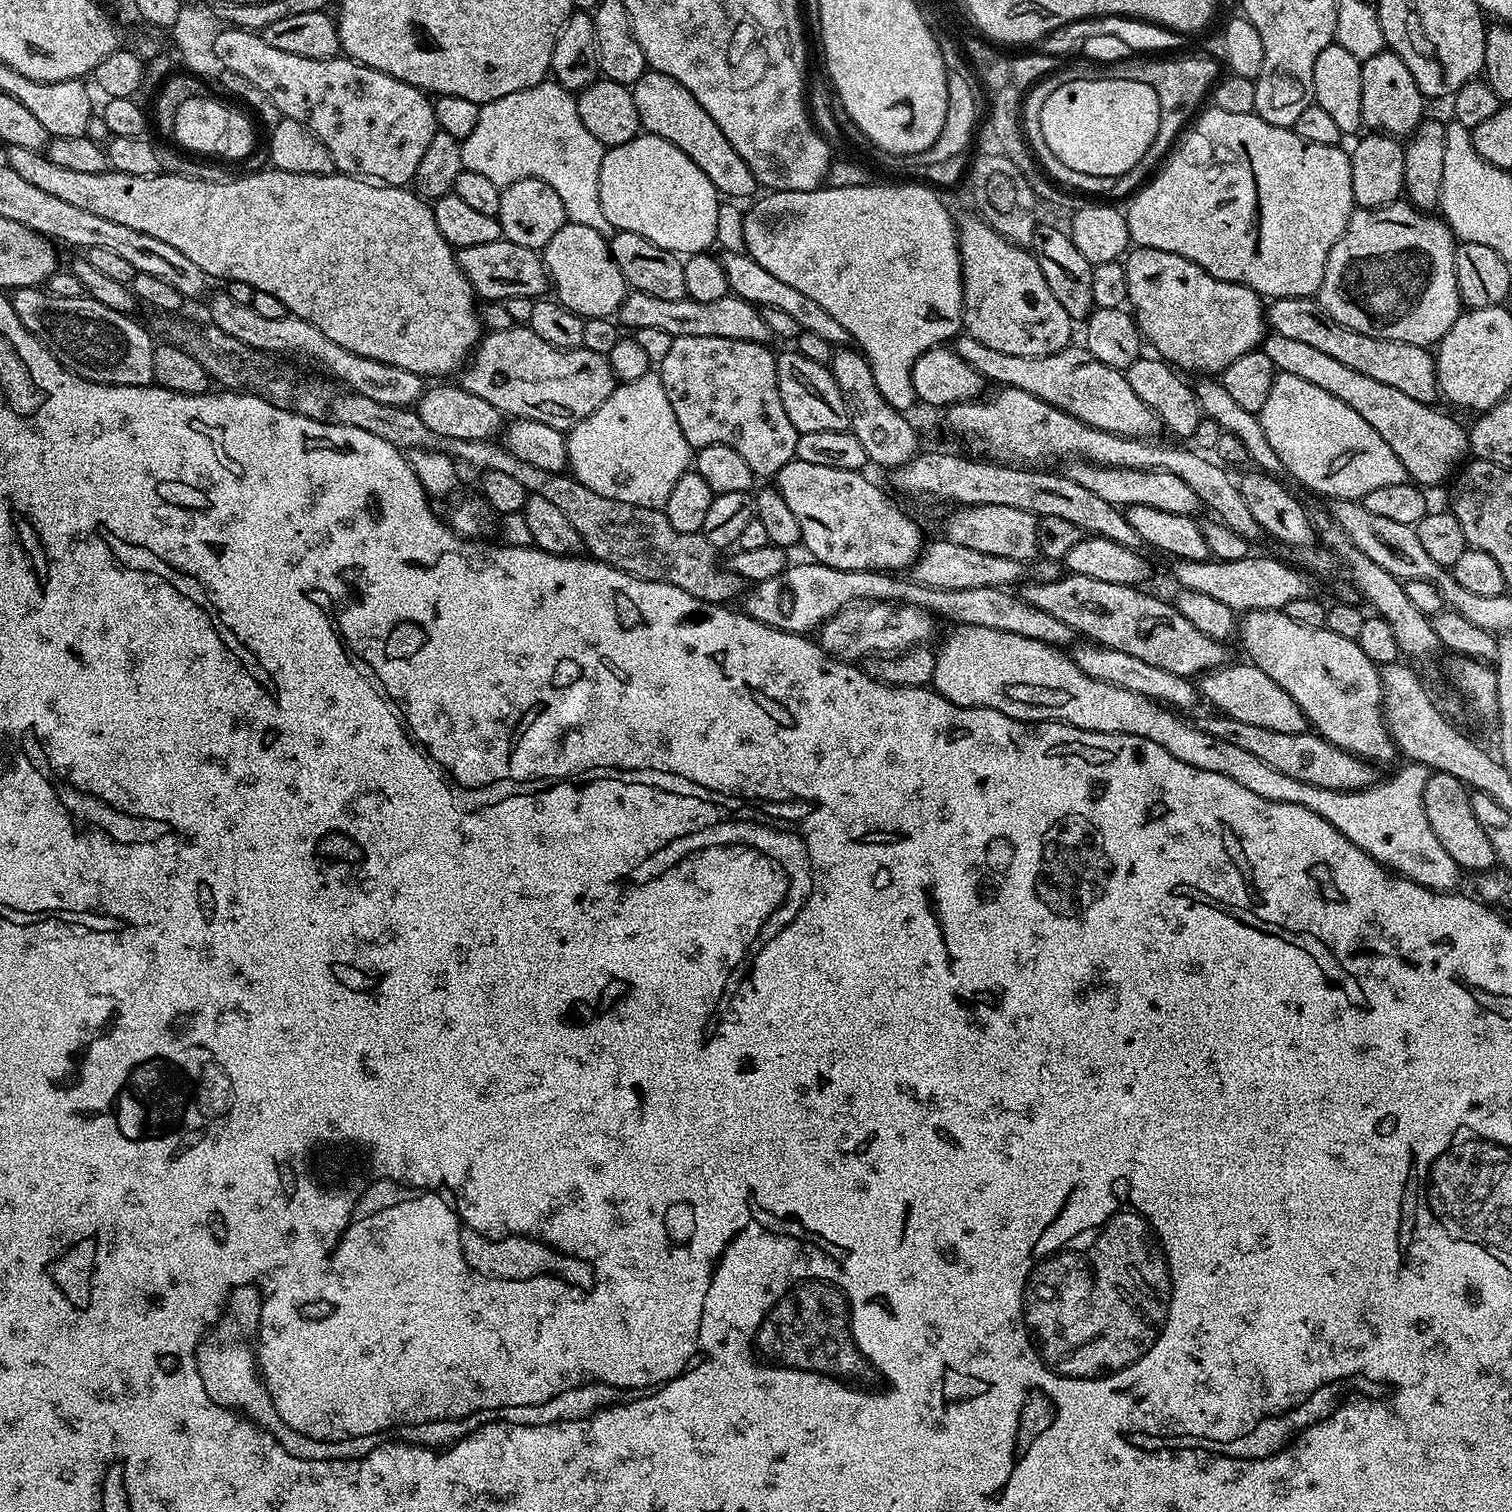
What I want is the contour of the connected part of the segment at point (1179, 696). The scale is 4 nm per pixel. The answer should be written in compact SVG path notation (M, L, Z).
M1080 642L1076 649L1071 649L1072 661L1100 682L1110 682L1114 686L1122 686L1122 690L1134 690L1134 694L1142 694L1157 704L1189 714L1202 704L1199 687L1189 677L1182 674L1170 674L1170 670L1162 670L1158 666L1150 666L1150 662L1142 662L1142 658L1134 658L1134 654L1122 654L1122 650L1106 648L1102 644Z

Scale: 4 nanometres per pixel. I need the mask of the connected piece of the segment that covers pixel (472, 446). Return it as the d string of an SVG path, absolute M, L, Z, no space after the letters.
M493 439L444 440L442 448L444 452L461 465L463 463L469 464L470 467L480 468L479 470L484 472L498 470L501 474L506 474L510 478L515 478L517 482L522 482L525 493L541 496L549 500L570 521L570 526L574 526L574 530L578 530L589 557L601 560L604 564L614 566L626 574L637 576L643 580L664 580L668 584L686 590L686 594L694 594L694 598L705 600L711 604L732 602L736 595L739 597L745 591L745 581L738 574L734 574L731 568L725 566L722 560L716 557L719 556L718 550L704 535L700 532L679 532L674 530L674 526L670 526L664 511L659 508L630 506L626 502L618 502L614 498L602 498L602 494L594 494L594 490L582 486L582 482L578 482L575 476L571 474L538 470L538 466L530 466L530 462L522 462L522 458L514 458L514 454L510 454L504 449L503 443L495 442Z

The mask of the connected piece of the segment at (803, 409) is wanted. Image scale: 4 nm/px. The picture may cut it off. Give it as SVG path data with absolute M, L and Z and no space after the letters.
M797 350L781 351L776 358L776 373L782 406L786 406L786 418L794 422L797 433L810 430L849 431L846 402L842 402L842 394L825 365L811 361Z

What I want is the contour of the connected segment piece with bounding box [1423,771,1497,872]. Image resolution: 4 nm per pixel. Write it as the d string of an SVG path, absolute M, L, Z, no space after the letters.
M1445 772L1431 773L1423 795L1423 808L1426 810L1430 828L1442 843L1443 849L1454 858L1461 869L1481 872L1495 867L1497 861L1493 846L1474 816L1471 793L1460 779Z

